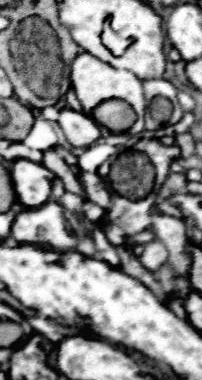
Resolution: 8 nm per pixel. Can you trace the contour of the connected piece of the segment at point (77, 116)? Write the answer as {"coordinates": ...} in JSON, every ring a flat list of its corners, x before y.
{"coordinates":[[64,108,60,112,58,124,74,148,88,148,102,136,100,126,92,116,86,116,84,112,76,112,72,108]]}

